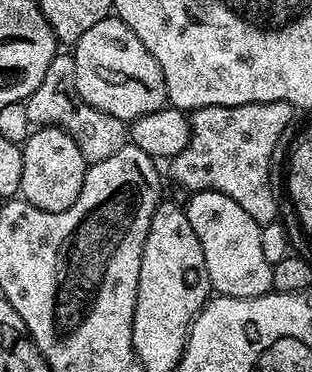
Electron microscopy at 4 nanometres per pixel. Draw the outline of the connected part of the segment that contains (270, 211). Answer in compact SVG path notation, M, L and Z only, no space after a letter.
M244 102L238 106L199 106L189 119L189 143L183 152L168 159L169 174L185 189L185 192L210 190L231 196L239 208L244 208L261 227L278 221L277 194L273 191L273 178L269 169L273 166L273 153L285 134L295 114L295 108L286 102Z

